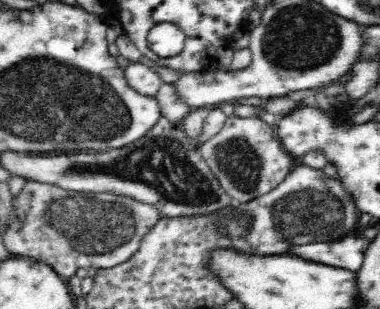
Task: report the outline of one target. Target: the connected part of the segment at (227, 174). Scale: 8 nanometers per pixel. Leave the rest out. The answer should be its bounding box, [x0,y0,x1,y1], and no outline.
[197,115,293,203]

